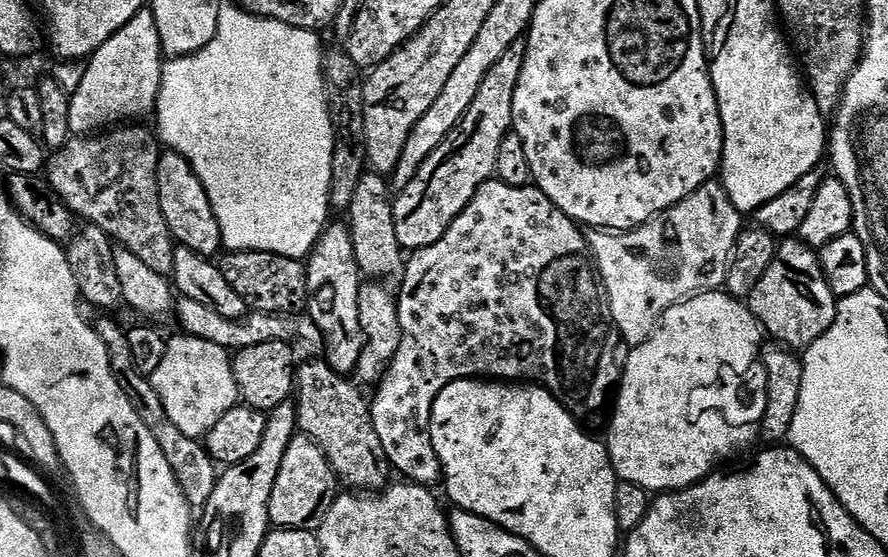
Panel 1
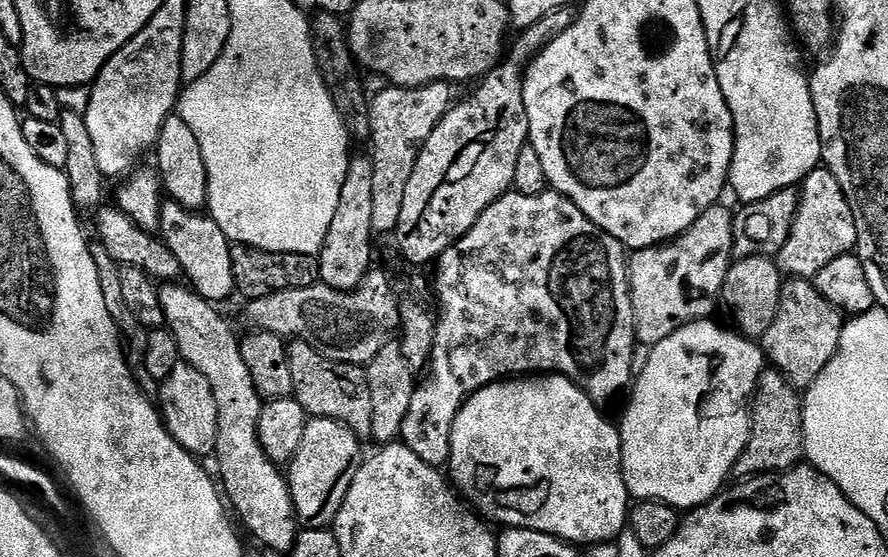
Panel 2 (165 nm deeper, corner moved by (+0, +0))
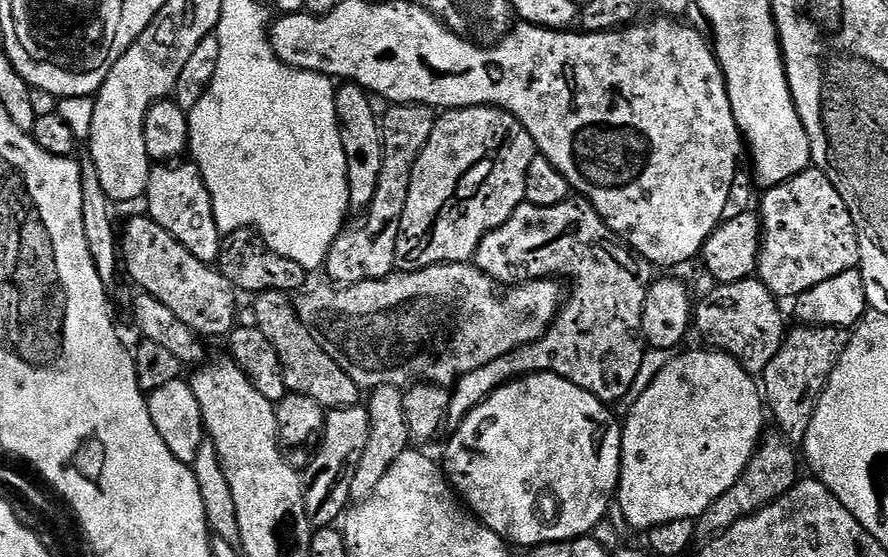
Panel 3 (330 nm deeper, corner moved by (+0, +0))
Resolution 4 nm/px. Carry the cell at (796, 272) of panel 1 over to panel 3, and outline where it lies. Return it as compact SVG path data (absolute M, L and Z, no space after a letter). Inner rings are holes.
M796 326L796 329L789 331L784 338L784 345L774 354L774 362L766 366L762 373L762 395L770 413L770 420L776 423L775 431L783 436L793 446L803 445L806 434L810 430L810 422L816 413L816 401L824 392L836 363L842 358L846 350L849 333L842 328L813 328L811 326Z

